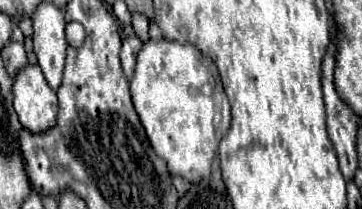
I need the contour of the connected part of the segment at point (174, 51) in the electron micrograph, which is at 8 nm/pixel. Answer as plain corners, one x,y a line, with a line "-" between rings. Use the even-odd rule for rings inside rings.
146,41
138,53
138,63
134,77
130,81
130,93
136,113
146,129
152,149
168,165
170,175
178,175
190,183
198,183
202,177
210,175
210,165
216,155
218,143
230,127
230,105
222,89
220,73
212,59
204,57
194,45
178,41

